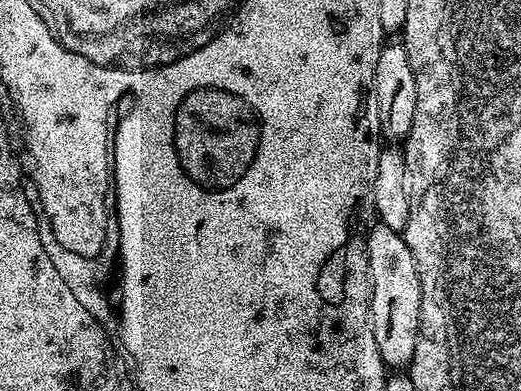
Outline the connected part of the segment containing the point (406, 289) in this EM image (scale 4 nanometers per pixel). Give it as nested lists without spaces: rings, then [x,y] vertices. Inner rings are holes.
[[[381,225],[371,226],[366,237],[370,258],[370,280],[374,288],[370,298],[370,324],[380,349],[383,364],[390,369],[409,368],[418,332],[422,329],[422,290],[412,249],[399,232]]]

